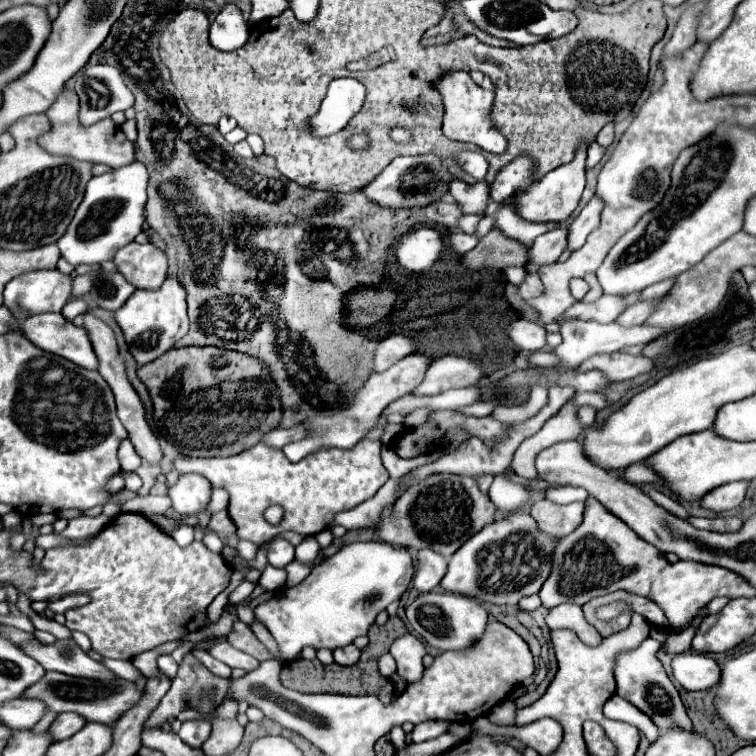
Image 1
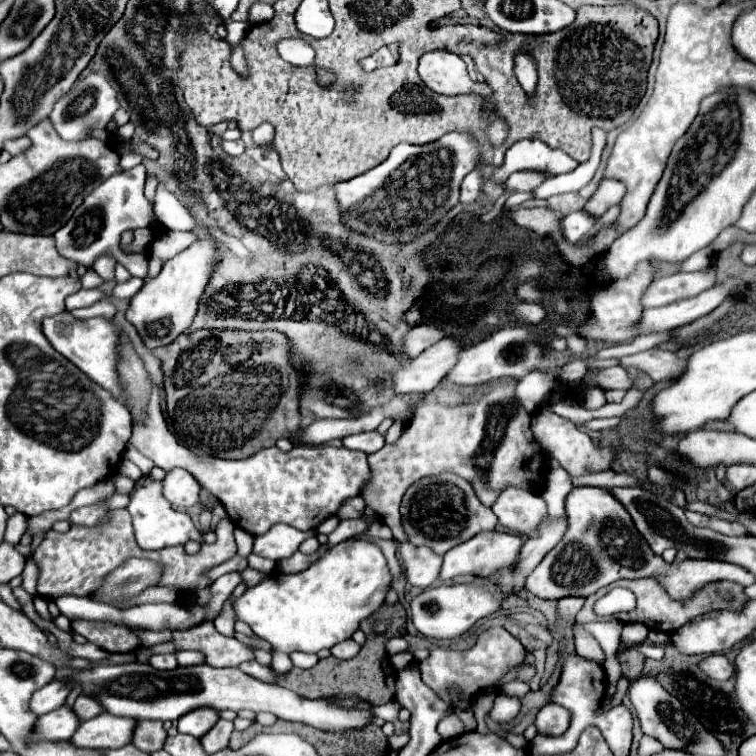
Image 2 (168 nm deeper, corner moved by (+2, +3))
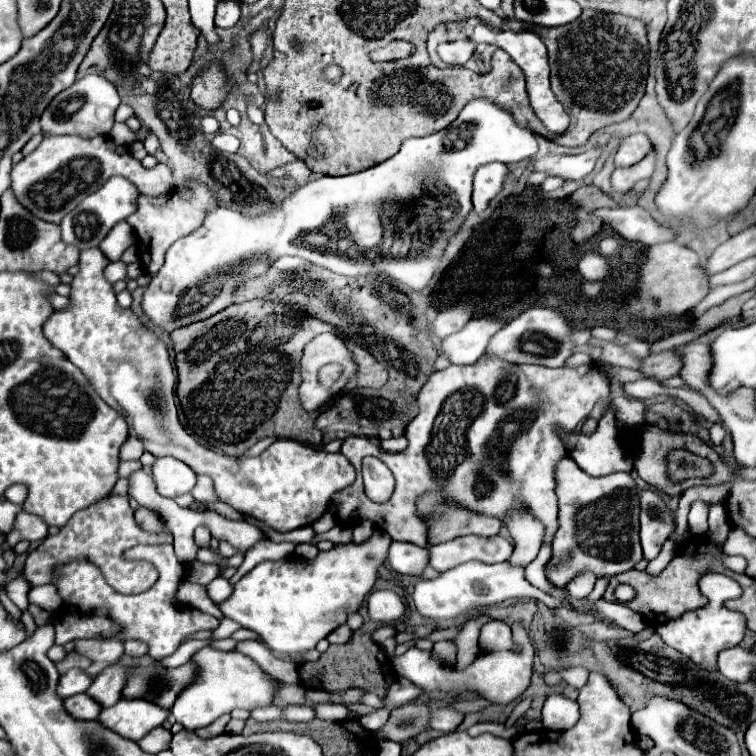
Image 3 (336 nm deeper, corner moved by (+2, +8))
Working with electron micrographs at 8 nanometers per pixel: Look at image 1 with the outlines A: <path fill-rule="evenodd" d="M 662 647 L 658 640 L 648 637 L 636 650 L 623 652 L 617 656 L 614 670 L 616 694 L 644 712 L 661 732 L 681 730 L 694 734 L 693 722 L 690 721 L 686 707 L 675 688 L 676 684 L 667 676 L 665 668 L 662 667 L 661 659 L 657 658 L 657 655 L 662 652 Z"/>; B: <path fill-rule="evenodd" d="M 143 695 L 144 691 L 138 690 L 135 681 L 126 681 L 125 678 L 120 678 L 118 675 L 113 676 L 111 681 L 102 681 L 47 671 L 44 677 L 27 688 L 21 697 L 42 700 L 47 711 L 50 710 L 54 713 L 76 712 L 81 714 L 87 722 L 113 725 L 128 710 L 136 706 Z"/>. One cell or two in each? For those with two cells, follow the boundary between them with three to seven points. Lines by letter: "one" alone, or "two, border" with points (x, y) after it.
A: one
B: one

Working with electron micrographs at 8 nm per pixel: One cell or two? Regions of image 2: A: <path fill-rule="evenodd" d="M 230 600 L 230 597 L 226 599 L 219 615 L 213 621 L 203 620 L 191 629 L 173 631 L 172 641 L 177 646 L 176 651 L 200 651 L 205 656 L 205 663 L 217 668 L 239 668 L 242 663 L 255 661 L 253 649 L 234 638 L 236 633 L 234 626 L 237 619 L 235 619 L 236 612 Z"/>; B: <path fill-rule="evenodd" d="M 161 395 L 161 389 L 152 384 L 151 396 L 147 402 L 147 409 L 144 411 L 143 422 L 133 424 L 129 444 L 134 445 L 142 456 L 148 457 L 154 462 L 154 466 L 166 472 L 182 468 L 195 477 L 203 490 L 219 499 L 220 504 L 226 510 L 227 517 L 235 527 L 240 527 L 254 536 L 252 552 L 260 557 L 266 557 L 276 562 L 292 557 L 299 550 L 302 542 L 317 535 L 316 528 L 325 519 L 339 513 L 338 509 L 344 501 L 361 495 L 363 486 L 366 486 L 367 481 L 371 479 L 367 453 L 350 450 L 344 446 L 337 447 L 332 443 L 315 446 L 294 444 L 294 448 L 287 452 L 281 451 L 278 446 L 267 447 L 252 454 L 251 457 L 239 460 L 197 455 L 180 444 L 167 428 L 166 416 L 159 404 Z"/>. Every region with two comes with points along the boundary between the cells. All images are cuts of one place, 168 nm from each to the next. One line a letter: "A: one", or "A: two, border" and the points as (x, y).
A: two, border (212, 621), (214, 627), (221, 634), (233, 637)
B: two, border (315, 530), (304, 531), (289, 524), (276, 522), (261, 534), (254, 536)

